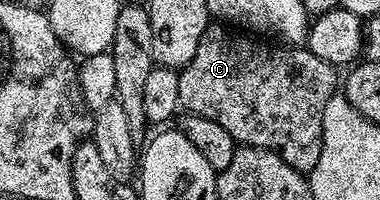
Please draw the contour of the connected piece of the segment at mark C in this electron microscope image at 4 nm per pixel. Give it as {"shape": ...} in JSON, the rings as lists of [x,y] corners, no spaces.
{"shape":[[[209,25],[198,41],[194,57],[190,57],[187,65],[179,68],[178,74],[180,107],[185,112],[218,121],[218,125],[222,125],[222,129],[226,129],[226,133],[230,133],[237,144],[278,153],[286,165],[299,171],[310,173],[314,165],[318,165],[318,157],[322,157],[324,110],[326,101],[337,94],[338,71],[332,64],[322,61],[322,57],[314,57],[307,46],[277,45],[224,25]]]}

